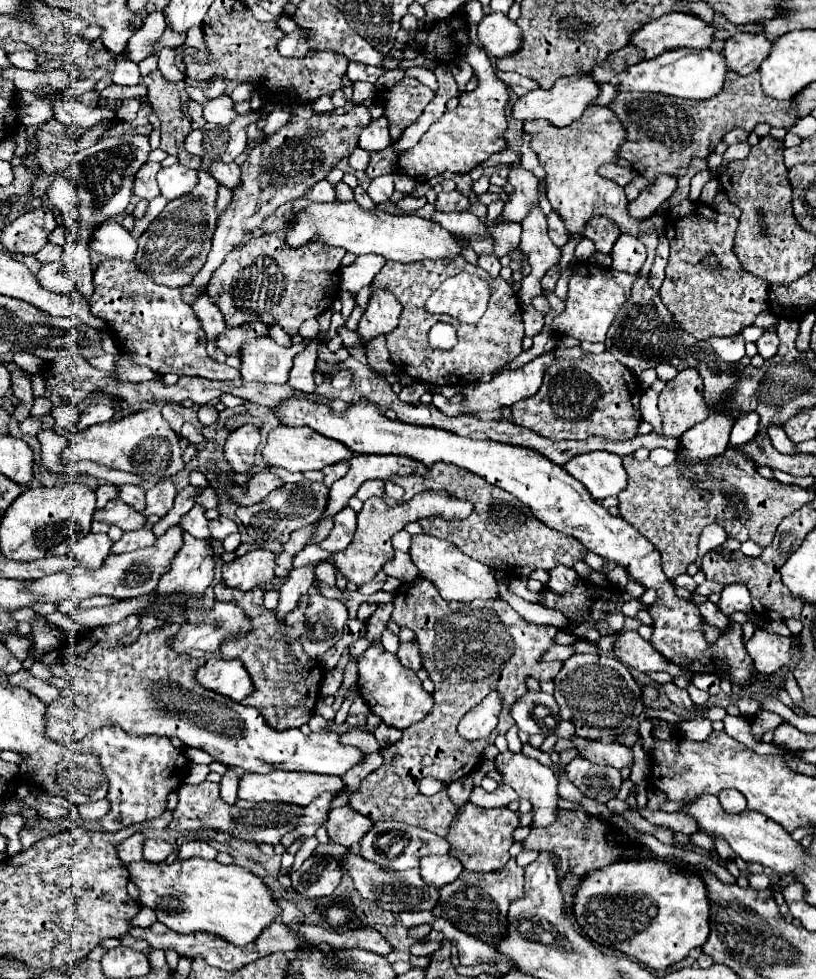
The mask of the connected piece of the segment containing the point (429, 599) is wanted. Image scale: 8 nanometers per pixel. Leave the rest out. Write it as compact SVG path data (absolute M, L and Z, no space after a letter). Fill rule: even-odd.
M419 577L403 583L395 593L393 603L393 619L397 625L409 627L417 637L423 667L427 669L429 679L435 683L435 705L423 721L407 727L397 743L389 745L389 749L381 749L383 765L361 781L359 789L349 795L347 803L371 821L403 821L445 837L447 827L457 813L457 807L447 795L447 787L453 781L471 775L483 759L483 749L491 745L497 735L507 733L515 725L509 709L511 703L515 703L523 691L527 691L527 675L533 675L537 681L551 681L557 675L563 663L541 663L539 657L547 647L553 645L553 637L559 629L527 623L503 599L477 599L469 603L445 601L431 581ZM491 691L497 691L503 697L495 731L487 739L463 739L457 733L457 723ZM425 755L433 759L433 767L429 769L421 767L421 759ZM427 775L433 775L443 783L443 791L435 793L433 797L419 793L419 781Z

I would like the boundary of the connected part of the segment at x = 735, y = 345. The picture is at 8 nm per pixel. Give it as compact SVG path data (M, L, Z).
M735 335L735 337L719 337L719 339L707 339L705 343L709 343L717 357L721 357L723 361L739 361L745 355L745 339L743 335Z

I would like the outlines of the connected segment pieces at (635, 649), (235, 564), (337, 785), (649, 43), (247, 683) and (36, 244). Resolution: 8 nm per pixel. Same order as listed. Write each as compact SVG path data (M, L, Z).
M627 629L619 631L617 641L613 643L613 653L627 667L643 671L643 673L647 673L647 671L667 671L669 675L691 677L689 671L679 669L673 663L667 663L667 659L663 659L663 655L659 655L659 651L655 651L651 647L651 643L647 643L637 631L627 631Z
M255 549L237 557L231 563L223 563L223 585L239 591L249 591L259 583L269 583L275 577L275 555L265 549Z
M269 771L265 775L257 775L257 773L245 773L239 779L239 799L247 799L247 801L281 801L281 803L295 803L295 805L307 805L311 803L317 795L325 793L325 791L333 791L339 793L343 789L343 781L341 777L335 775L319 775L319 773L287 773L287 771Z
M671 13L661 19L645 23L635 35L631 35L631 45L639 47L645 57L651 59L671 49L709 49L715 29L711 23L703 23L693 15Z
M219 657L207 659L203 667L197 669L197 683L209 691L215 691L231 701L241 703L253 693L253 683L239 661L225 661Z
M31 209L1 229L1 243L9 253L35 255L43 249L55 227L57 223L51 209Z

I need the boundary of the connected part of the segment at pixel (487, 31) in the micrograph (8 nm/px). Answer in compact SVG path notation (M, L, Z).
M489 13L477 27L477 39L489 57L507 57L519 49L521 31L503 13Z

